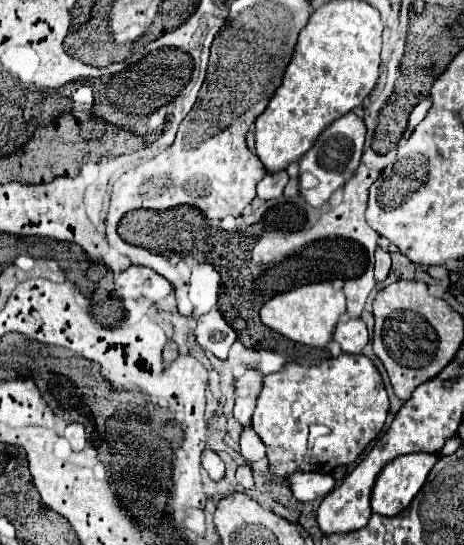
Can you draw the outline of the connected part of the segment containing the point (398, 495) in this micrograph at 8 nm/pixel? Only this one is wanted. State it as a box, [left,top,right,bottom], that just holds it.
[371,453,437,517]

